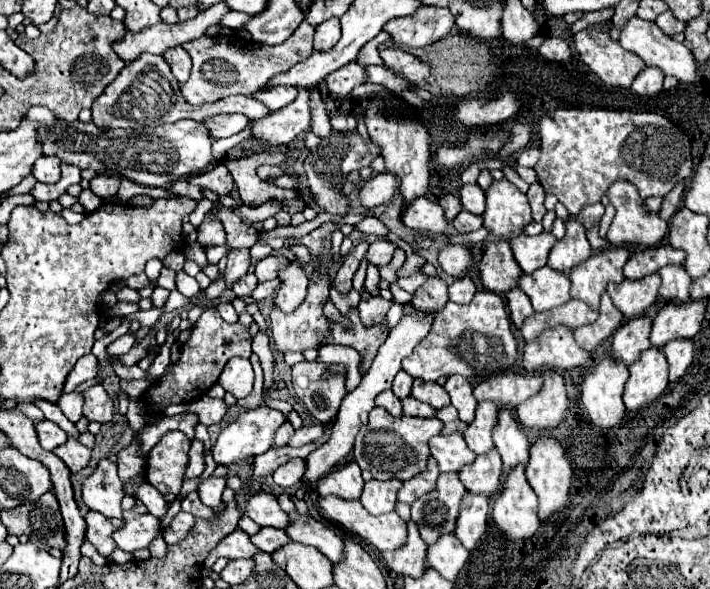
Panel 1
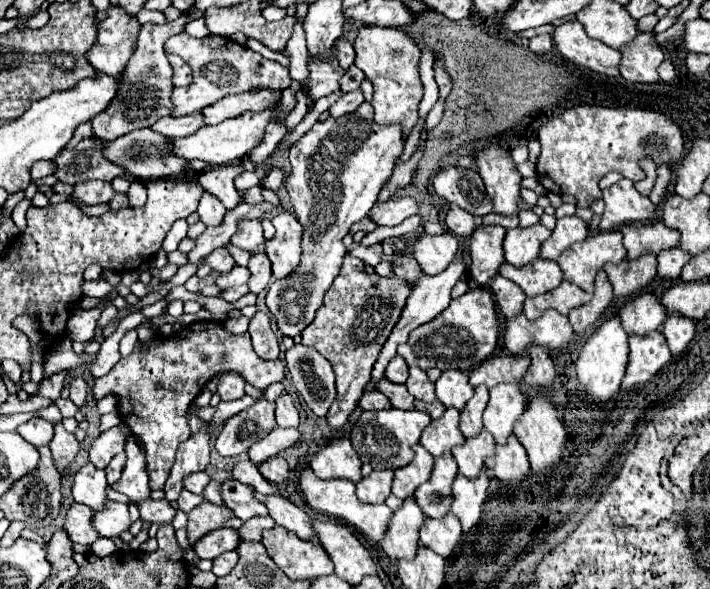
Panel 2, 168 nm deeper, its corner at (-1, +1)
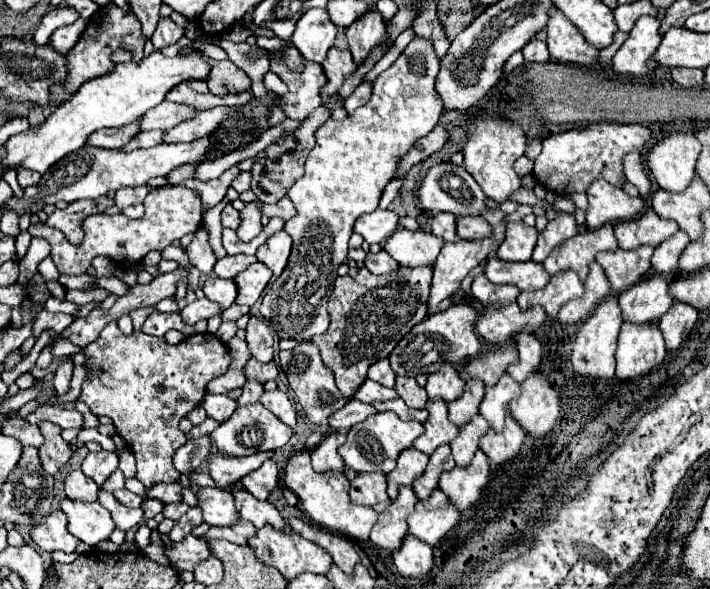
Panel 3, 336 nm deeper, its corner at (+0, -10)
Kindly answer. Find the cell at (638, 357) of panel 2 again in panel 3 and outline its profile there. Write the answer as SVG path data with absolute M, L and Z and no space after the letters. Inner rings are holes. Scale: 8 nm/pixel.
M623 323L619 333L619 345L615 351L617 379L629 381L651 373L663 363L667 351L665 341L657 325L633 325Z

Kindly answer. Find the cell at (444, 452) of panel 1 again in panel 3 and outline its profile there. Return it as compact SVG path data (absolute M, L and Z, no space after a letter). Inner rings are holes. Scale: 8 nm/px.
M437 399L437 401L427 401L427 411L429 411L429 419L423 423L425 433L421 437L415 439L413 447L419 449L425 455L431 455L439 445L443 443L453 443L455 435L459 433L459 429L449 421L447 415L447 403Z

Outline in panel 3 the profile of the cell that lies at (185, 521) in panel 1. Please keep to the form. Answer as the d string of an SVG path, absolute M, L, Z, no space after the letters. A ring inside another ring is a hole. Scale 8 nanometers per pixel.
M99 491L99 503L111 513L111 517L115 519L115 525L117 529L121 531L131 531L131 529L137 529L141 523L143 523L143 509L129 509L129 507L123 507L111 493L107 491Z

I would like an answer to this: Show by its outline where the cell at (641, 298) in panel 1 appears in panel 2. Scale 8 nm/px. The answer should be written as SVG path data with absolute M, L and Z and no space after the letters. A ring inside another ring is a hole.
M644 252L638 258L624 258L620 264L606 264L614 296L632 296L644 290L656 276L656 254Z

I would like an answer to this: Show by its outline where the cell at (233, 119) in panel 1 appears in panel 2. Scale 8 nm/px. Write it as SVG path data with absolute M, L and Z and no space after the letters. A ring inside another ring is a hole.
M188 114L180 118L160 118L156 124L152 124L154 132L160 132L162 136L188 136L190 132L196 132L196 128L204 126L204 120L200 120L200 114Z

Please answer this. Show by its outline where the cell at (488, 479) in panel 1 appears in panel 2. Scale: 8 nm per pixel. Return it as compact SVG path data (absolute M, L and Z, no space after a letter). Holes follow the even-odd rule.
M482 430L474 438L466 438L462 446L452 448L452 454L458 462L458 470L464 476L476 476L476 472L480 472L480 468L484 466L484 458L492 454L492 446L494 438L488 430Z

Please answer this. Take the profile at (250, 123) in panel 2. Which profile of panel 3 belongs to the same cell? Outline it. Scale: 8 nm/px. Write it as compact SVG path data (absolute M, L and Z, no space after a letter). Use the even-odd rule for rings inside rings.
M207 137L207 139L195 139L195 143L161 143L159 147L149 147L149 149L135 149L135 151L109 151L109 149L99 149L91 145L83 145L79 151L73 151L71 155L65 155L65 159L59 159L47 175L41 177L39 185L27 187L25 197L13 197L5 203L5 209L15 209L19 215L29 207L31 213L37 213L43 209L43 205L57 203L57 201L79 201L79 199L97 199L101 195L107 195L109 191L117 191L123 187L139 187L147 185L149 179L169 175L173 169L185 165L185 163L195 163L201 165L203 161L213 159L217 143Z

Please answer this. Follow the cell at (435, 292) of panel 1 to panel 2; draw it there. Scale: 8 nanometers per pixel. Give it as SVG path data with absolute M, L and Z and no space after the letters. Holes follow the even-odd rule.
M396 252L396 256L398 256L398 260L392 262L392 272L398 278L408 280L410 284L416 284L416 280L420 280L420 276L424 274L424 272L420 272L420 266L416 264L416 260L406 256L404 252Z

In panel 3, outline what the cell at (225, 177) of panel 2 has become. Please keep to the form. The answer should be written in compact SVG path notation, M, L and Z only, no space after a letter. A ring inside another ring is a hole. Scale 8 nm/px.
M231 203L225 205L225 209L223 209L223 227L237 229L239 223L241 223L241 219L239 219L239 211L237 211Z

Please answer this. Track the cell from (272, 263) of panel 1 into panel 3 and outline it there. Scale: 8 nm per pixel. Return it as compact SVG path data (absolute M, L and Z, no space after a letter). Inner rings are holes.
M257 261L251 267L247 267L243 273L239 273L235 277L235 283L239 287L239 295L237 295L235 303L251 307L261 297L269 279L271 279L271 271L267 271L267 267L263 263Z

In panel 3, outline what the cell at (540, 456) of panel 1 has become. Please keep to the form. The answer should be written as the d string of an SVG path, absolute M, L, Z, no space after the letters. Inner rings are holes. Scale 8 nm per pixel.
M533 373L521 383L521 397L511 401L509 409L527 435L543 439L559 421L559 395L543 375Z

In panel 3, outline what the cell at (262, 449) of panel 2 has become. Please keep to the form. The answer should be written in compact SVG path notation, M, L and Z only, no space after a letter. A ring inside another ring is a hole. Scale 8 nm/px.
M267 451L267 453L255 453L249 457L221 457L221 455L213 455L209 459L209 473L215 479L217 487L227 489L227 485L237 483L243 479L243 475L249 475L251 471L255 471L255 467L261 467L263 461L271 459L275 451Z

